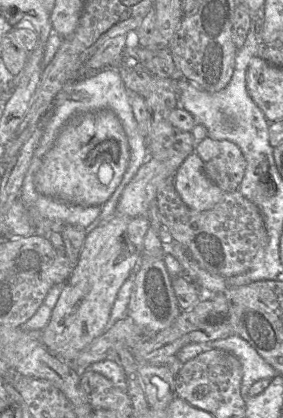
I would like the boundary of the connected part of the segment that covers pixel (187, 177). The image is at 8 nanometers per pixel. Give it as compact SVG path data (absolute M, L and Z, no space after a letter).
M195 151L190 153L177 169L173 182L182 201L198 212L213 208L224 194L224 191L207 177L203 162Z

